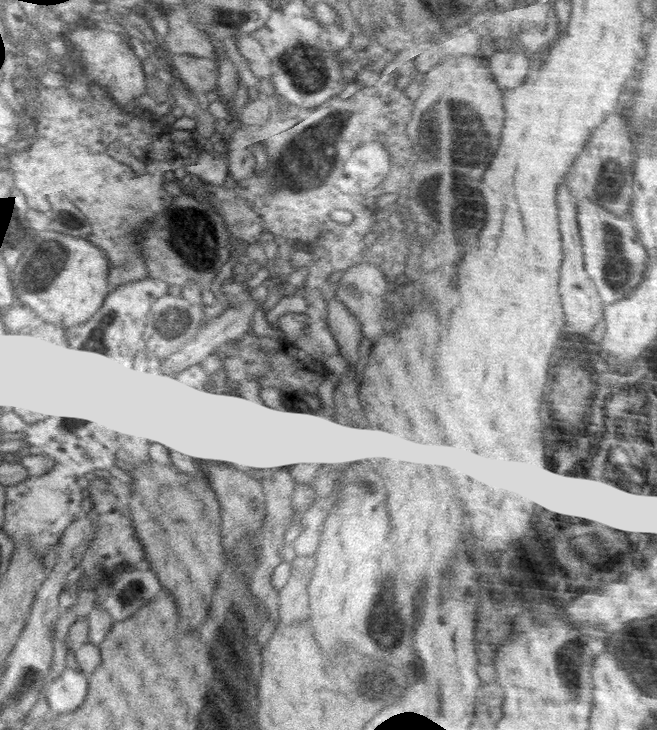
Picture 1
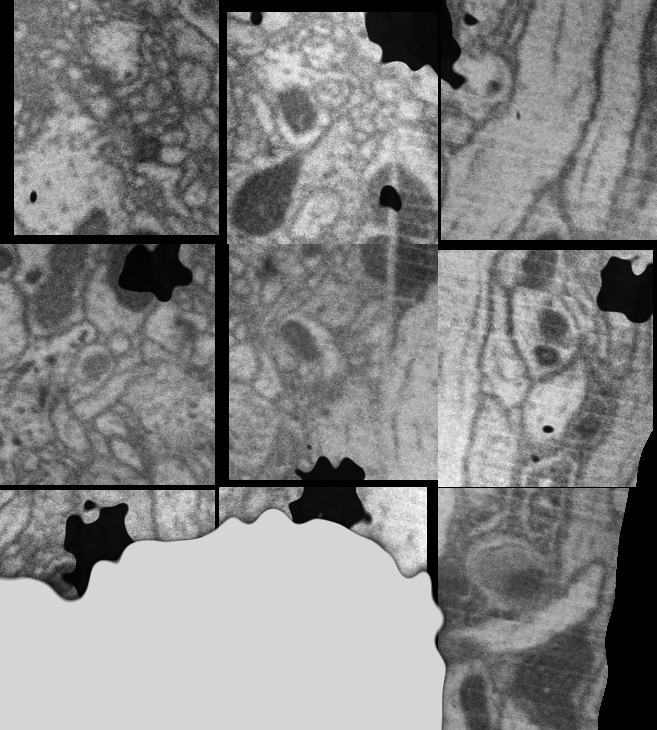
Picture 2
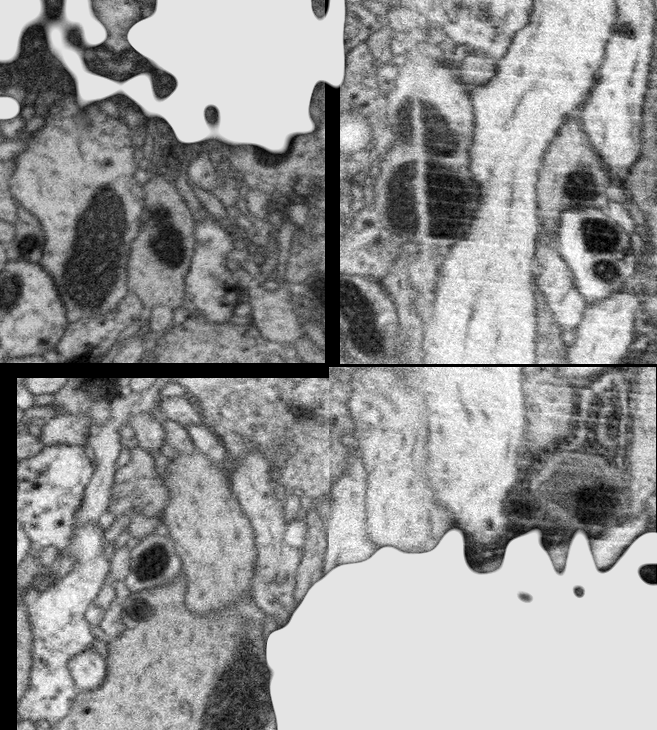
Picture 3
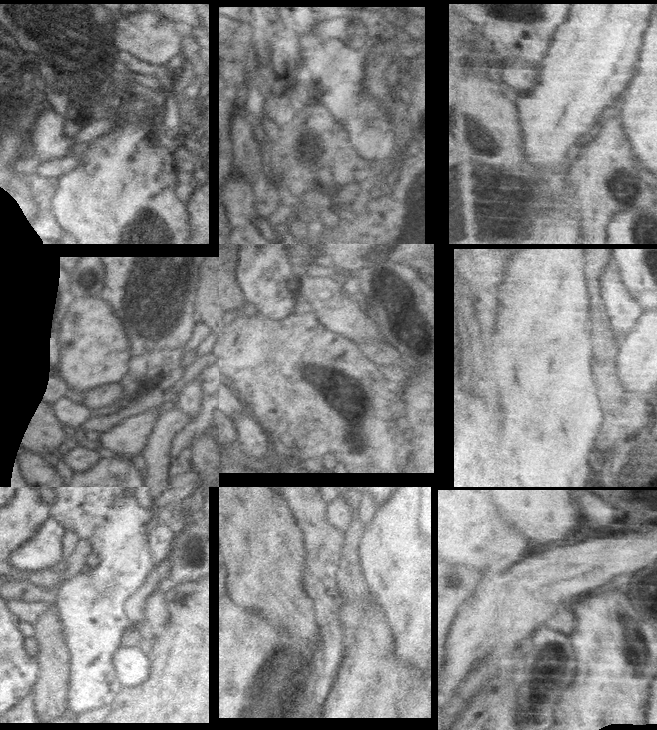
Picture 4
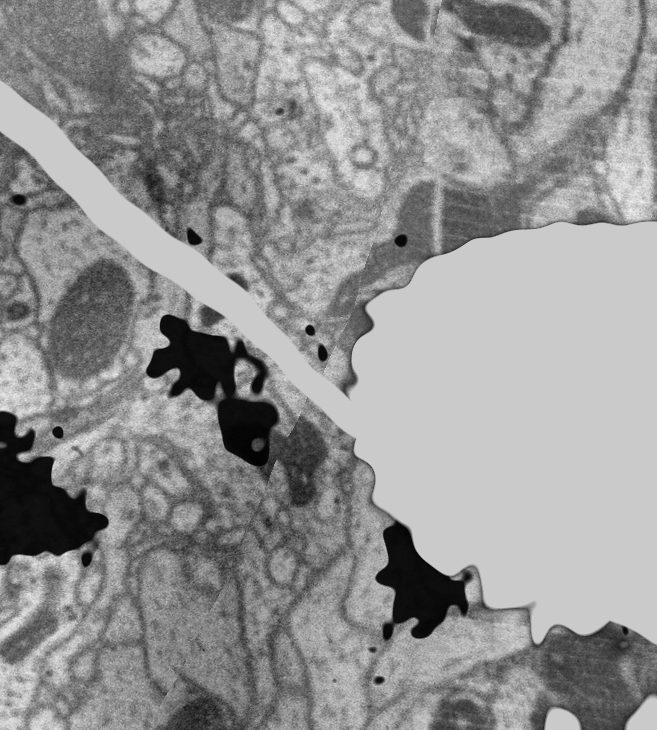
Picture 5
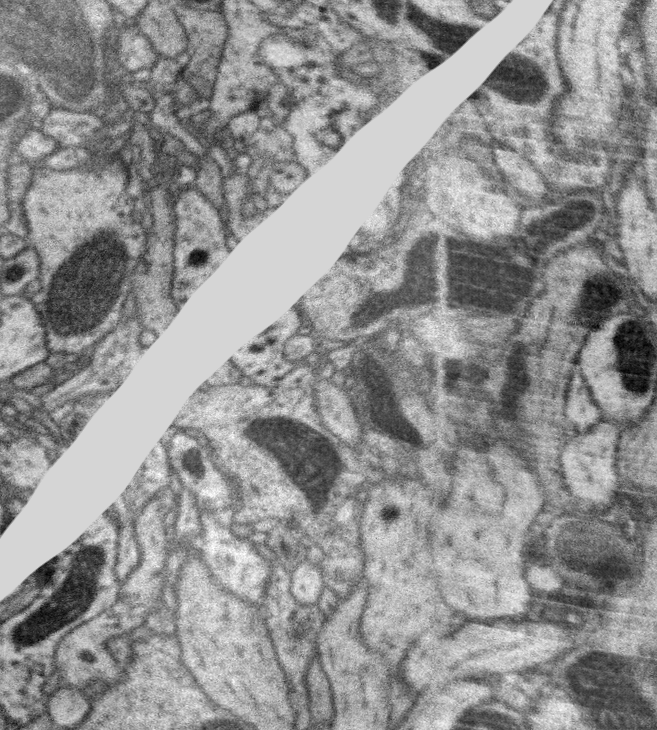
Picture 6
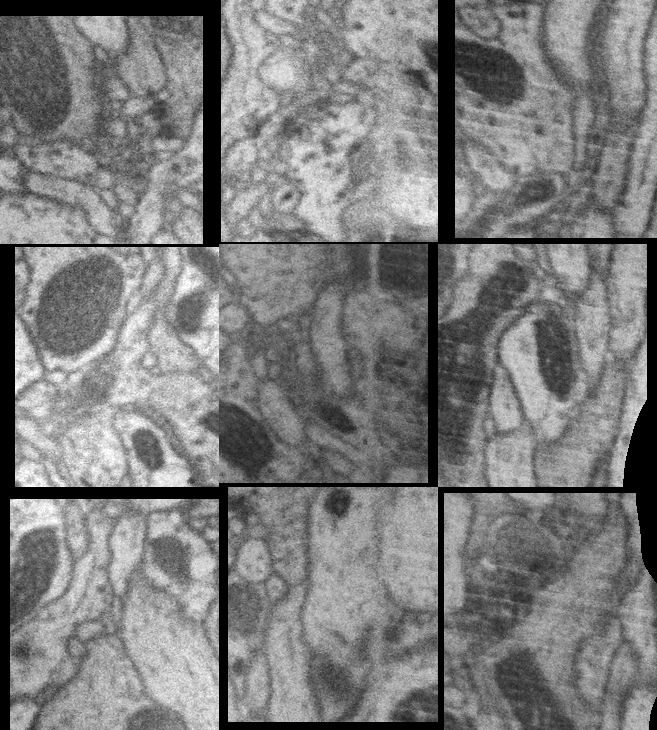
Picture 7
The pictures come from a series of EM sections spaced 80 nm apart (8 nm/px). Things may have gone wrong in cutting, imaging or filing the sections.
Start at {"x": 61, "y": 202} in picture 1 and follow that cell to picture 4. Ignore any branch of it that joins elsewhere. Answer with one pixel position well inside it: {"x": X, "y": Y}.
{"x": 87, "y": 280}

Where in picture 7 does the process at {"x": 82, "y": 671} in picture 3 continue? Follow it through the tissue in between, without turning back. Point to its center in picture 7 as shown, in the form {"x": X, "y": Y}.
{"x": 20, "y": 716}

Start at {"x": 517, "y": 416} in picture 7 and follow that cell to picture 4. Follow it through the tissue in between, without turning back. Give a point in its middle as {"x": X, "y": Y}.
{"x": 622, "y": 304}

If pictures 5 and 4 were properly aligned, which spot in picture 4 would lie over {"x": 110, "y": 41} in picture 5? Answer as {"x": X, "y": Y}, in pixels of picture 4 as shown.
{"x": 109, "y": 32}

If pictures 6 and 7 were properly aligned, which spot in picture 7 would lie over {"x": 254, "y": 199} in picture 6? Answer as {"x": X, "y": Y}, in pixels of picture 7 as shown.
{"x": 252, "y": 226}

